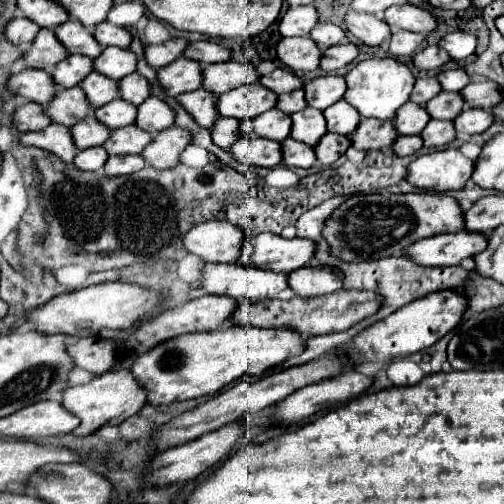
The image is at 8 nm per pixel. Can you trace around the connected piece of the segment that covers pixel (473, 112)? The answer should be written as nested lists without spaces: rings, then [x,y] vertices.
[[[465,108],[465,114],[459,114],[455,118],[455,130],[459,136],[473,136],[483,134],[491,124],[495,122],[491,110],[477,110],[477,108]]]

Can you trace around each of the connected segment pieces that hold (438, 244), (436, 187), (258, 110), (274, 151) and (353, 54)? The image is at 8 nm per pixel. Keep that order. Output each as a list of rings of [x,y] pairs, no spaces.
[[[457,232],[457,234],[437,234],[433,238],[423,238],[409,248],[409,256],[421,266],[459,266],[461,260],[477,256],[485,250],[489,238],[477,232]]]
[[[455,148],[431,152],[419,156],[409,166],[409,178],[413,186],[429,192],[461,190],[475,170],[475,160],[463,156]]]
[[[255,82],[253,86],[239,86],[229,94],[221,94],[217,102],[219,116],[239,118],[239,120],[255,118],[275,106],[277,106],[277,94],[267,90],[261,82]]]
[[[241,138],[231,146],[233,156],[243,162],[243,164],[253,164],[253,166],[263,166],[263,168],[273,168],[283,162],[283,150],[281,142],[269,140],[269,138]]]
[[[351,42],[347,44],[337,44],[337,46],[331,46],[323,52],[323,60],[321,60],[321,70],[323,72],[333,72],[333,70],[339,70],[347,64],[351,64],[355,58],[359,56],[359,48]]]

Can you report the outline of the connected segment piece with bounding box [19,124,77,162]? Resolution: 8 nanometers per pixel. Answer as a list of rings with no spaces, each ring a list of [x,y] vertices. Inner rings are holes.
[[[49,124],[45,130],[21,134],[19,142],[25,146],[37,146],[37,148],[49,150],[55,156],[59,156],[63,162],[73,162],[77,154],[77,146],[73,142],[71,130],[61,124]]]

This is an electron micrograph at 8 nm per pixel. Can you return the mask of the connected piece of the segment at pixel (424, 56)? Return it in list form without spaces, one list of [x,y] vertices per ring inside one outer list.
[[[427,46],[425,50],[419,50],[413,58],[415,66],[419,66],[423,70],[437,70],[449,60],[451,60],[451,56],[441,46]]]

